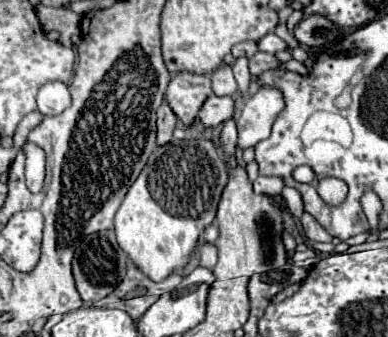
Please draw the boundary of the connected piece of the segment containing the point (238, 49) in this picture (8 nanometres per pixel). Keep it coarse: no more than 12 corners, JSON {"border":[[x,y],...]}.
{"border":[[245,41],[233,47],[235,57],[253,57],[257,43]]}

